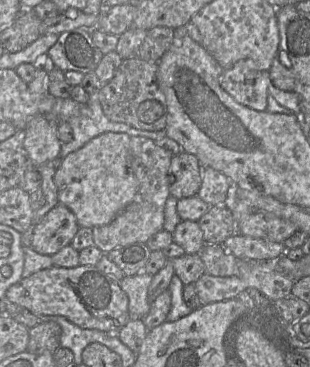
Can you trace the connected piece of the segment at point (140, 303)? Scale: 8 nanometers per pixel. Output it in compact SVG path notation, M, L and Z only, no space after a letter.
M142 271L133 276L125 276L119 281L120 287L128 296L131 318L143 319L149 312L151 304L148 300L148 289L152 278L153 275Z

